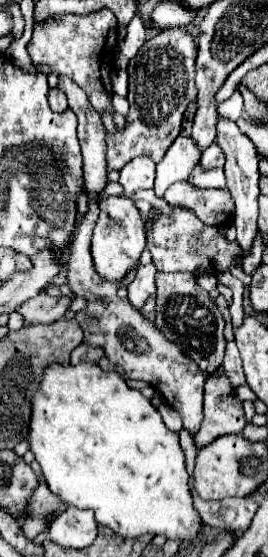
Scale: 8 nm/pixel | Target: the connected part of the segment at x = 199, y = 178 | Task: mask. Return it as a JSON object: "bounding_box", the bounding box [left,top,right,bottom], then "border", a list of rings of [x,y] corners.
{"bounding_box":[191,166,225,188],"border":[[[199,166],[191,172],[191,182],[201,188],[225,188],[225,172],[223,168],[215,168],[211,172],[199,170]]]}

